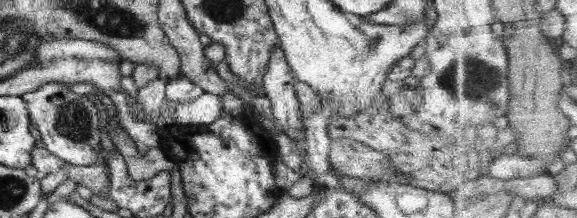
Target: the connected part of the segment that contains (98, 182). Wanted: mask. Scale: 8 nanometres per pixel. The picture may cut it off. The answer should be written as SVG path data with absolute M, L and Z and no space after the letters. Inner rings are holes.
M94 162L92 166L74 166L66 163L63 170L68 174L70 180L74 180L78 185L88 187L92 193L108 198L109 194L104 189L109 189L109 172L105 162Z

